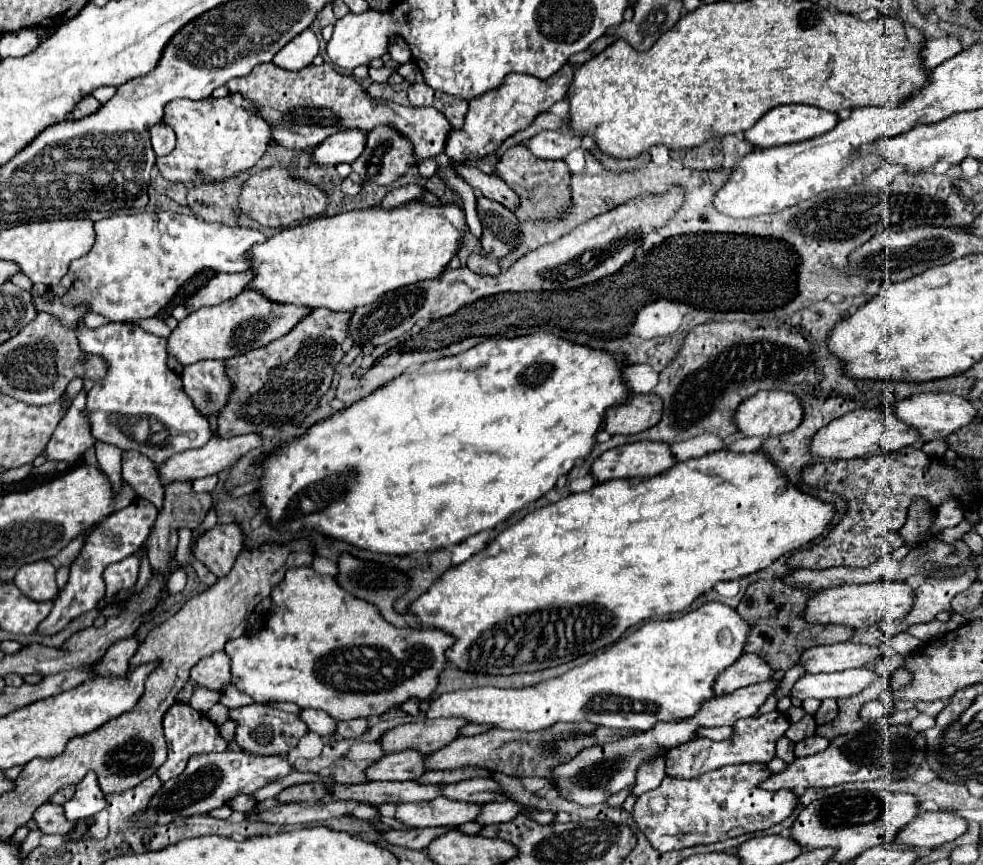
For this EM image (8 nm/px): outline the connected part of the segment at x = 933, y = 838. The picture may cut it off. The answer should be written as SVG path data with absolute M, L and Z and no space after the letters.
M953 810L921 812L901 834L901 842L915 848L937 848L941 844L953 842L967 832L967 820L955 814Z

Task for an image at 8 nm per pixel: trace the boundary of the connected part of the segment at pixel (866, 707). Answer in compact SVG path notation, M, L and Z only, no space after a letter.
M873 700L873 702L867 702L867 704L863 704L863 708L861 708L861 718L865 718L865 720L871 720L871 722L875 722L877 718L883 718L883 716L887 716L891 710L883 704L883 702L879 702L879 700Z

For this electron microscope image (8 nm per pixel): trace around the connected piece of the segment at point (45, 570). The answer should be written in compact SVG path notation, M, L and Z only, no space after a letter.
M33 562L27 570L15 574L15 586L31 600L55 600L59 590L55 584L55 566L51 562Z

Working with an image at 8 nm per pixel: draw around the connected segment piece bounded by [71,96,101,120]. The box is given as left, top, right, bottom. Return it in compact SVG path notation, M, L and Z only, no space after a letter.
M93 96L83 98L83 100L77 102L77 106L73 108L71 118L73 118L73 120L79 120L79 118L85 118L85 116L89 116L89 114L95 114L95 112L99 110L99 106L101 106L101 104L99 104Z

